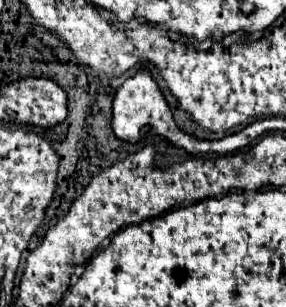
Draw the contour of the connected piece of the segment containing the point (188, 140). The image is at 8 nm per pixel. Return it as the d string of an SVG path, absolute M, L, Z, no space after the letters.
M138 71L132 79L128 79L116 91L112 131L120 141L128 141L128 143L138 143L146 135L158 135L158 137L166 139L168 143L172 143L174 147L184 149L190 155L200 155L200 153L210 153L210 151L212 153L232 153L238 147L244 147L250 143L250 139L246 139L246 135L242 135L242 133L234 133L234 135L228 135L228 137L216 139L216 141L200 141L200 139L194 139L194 137L182 133L172 119L172 111L166 105L162 91L158 89L158 85L154 83L154 79L150 77L148 71Z

